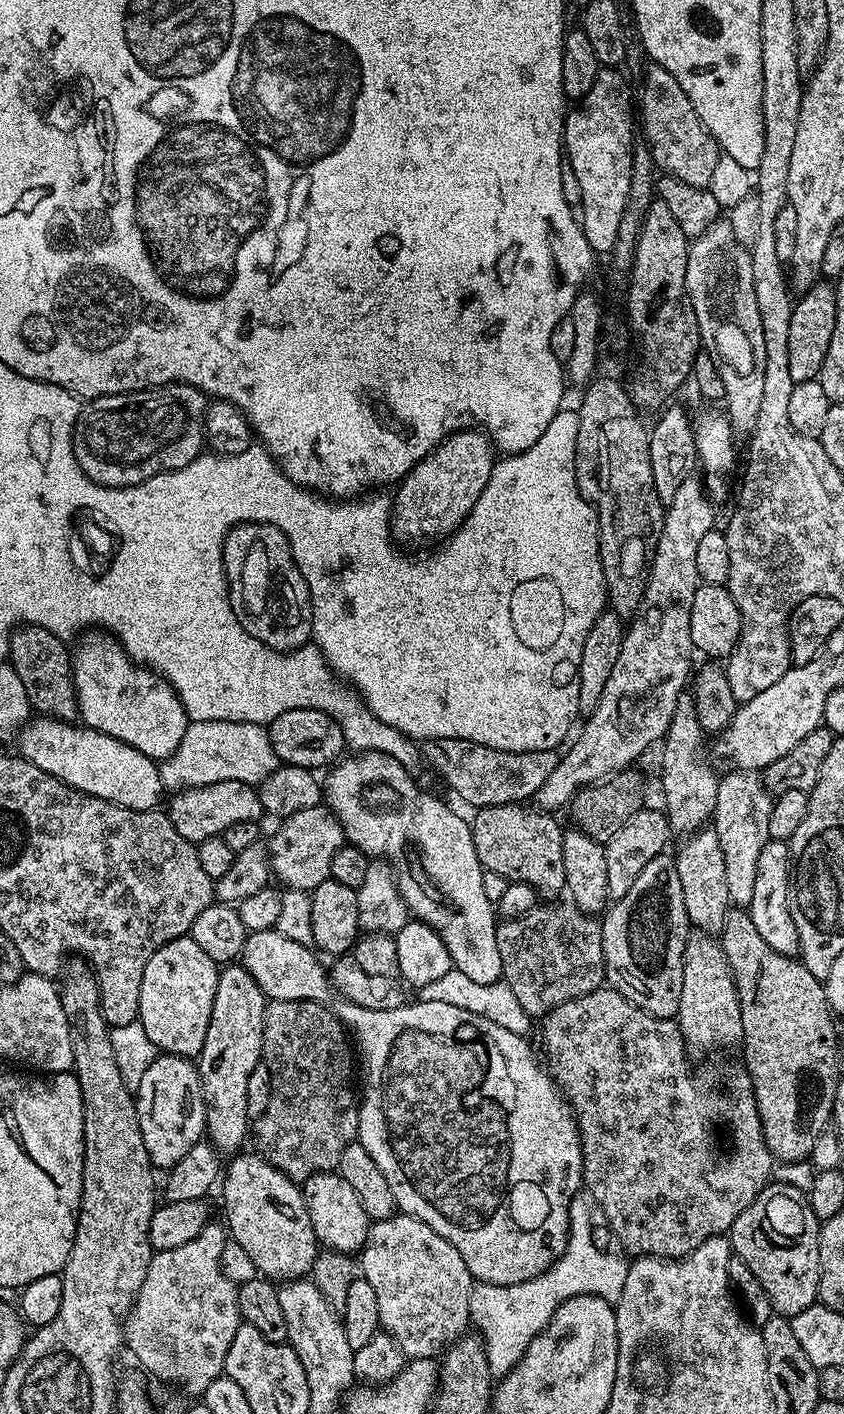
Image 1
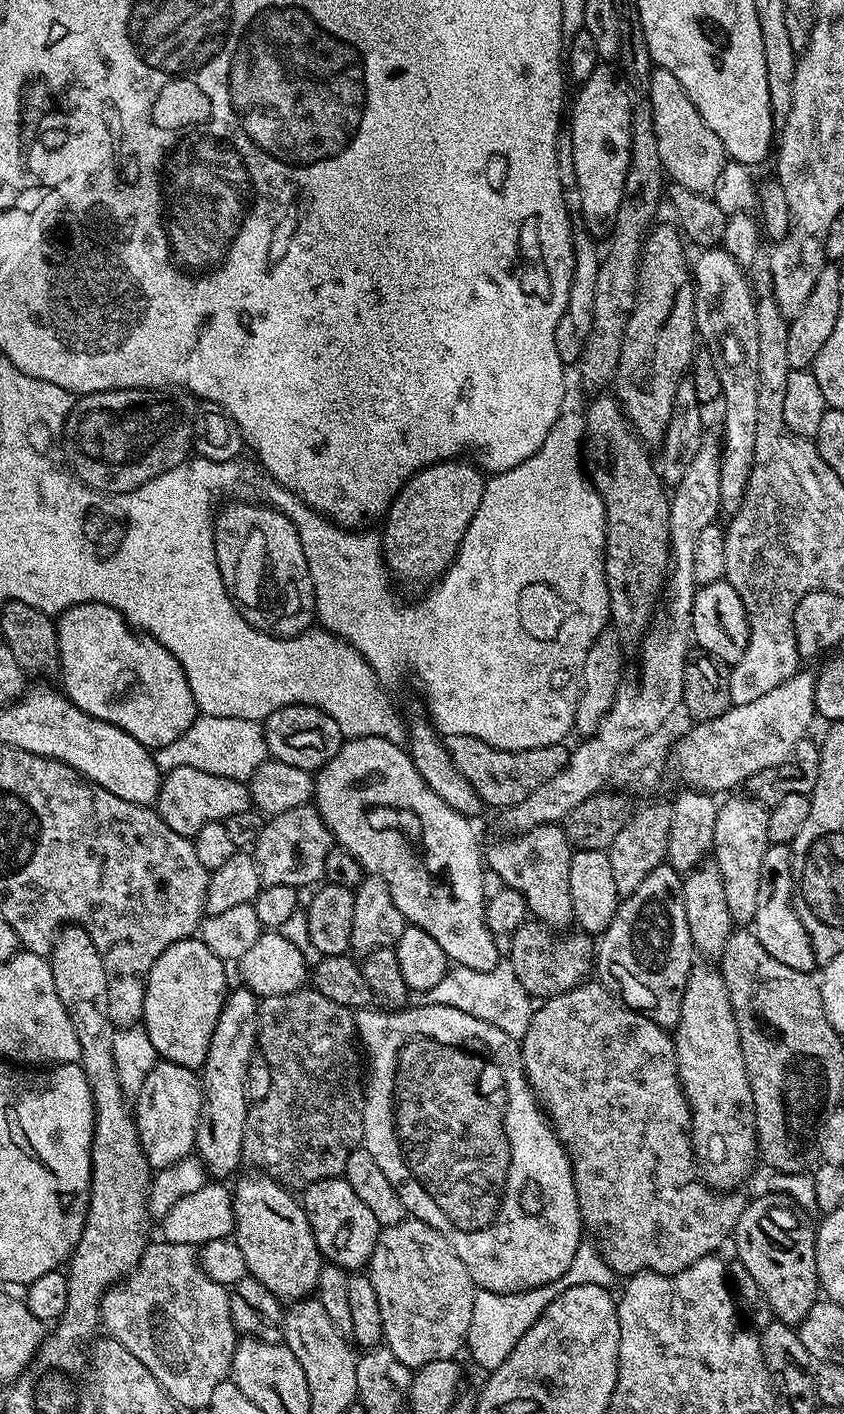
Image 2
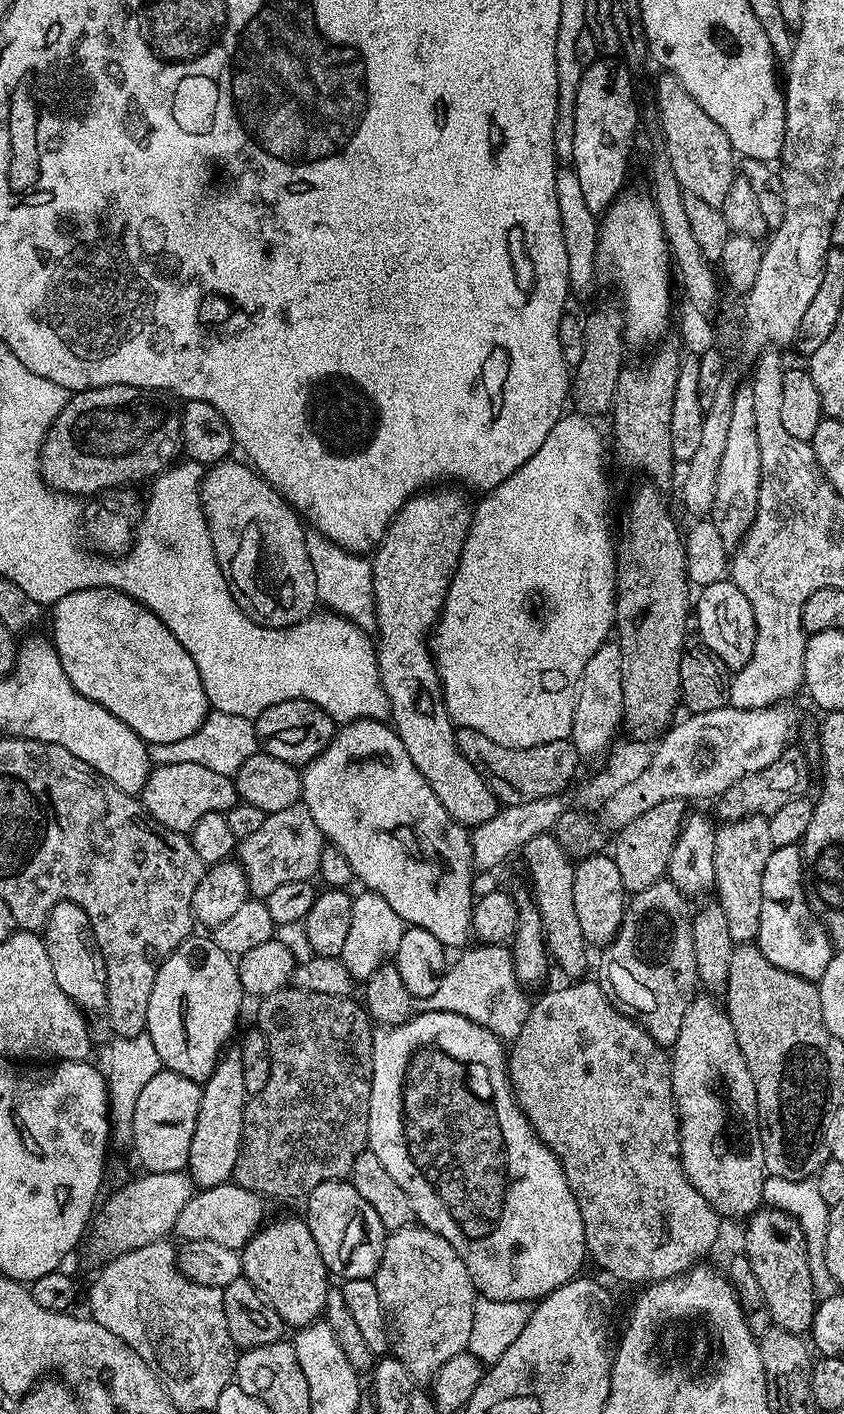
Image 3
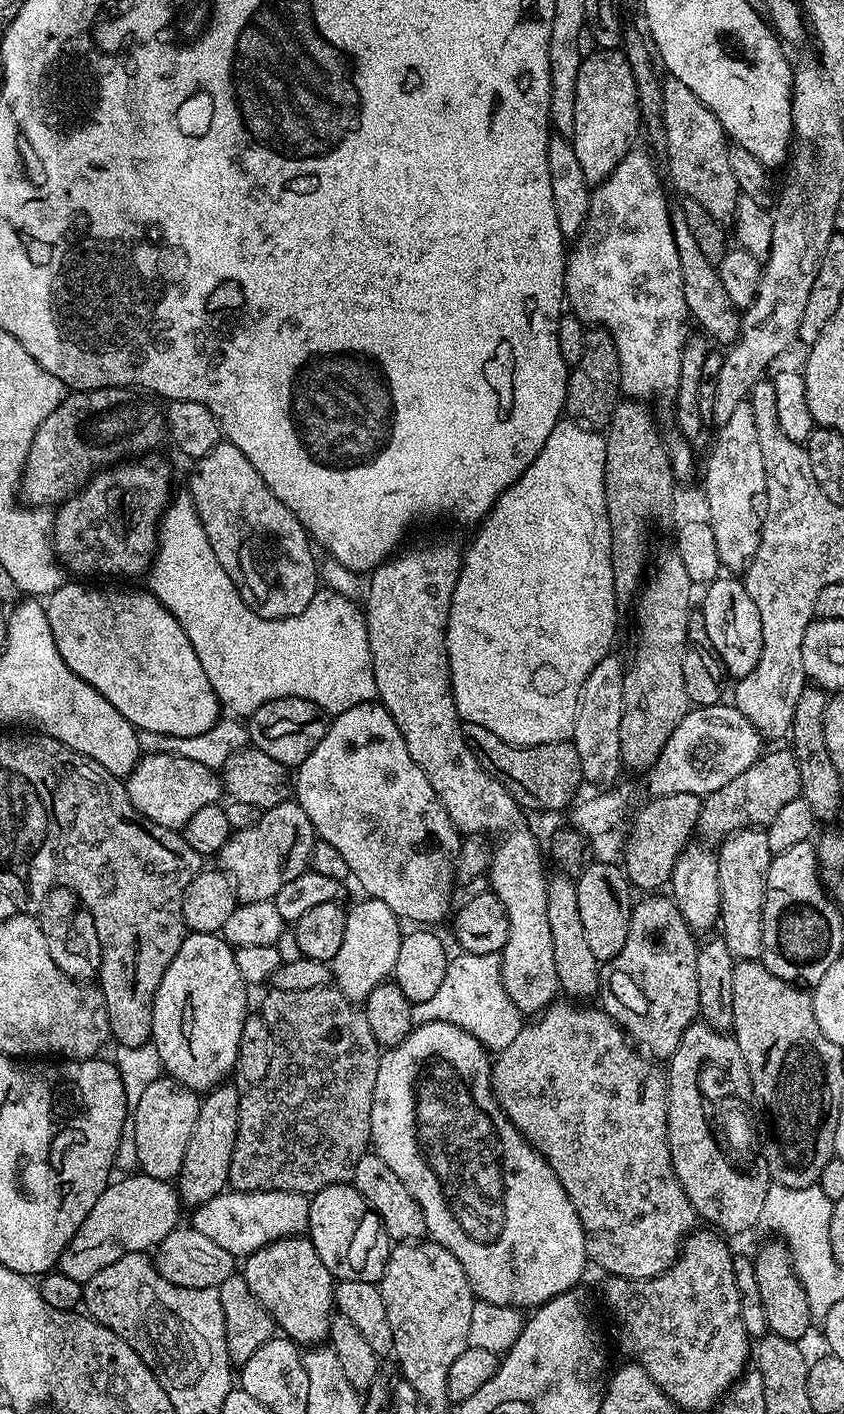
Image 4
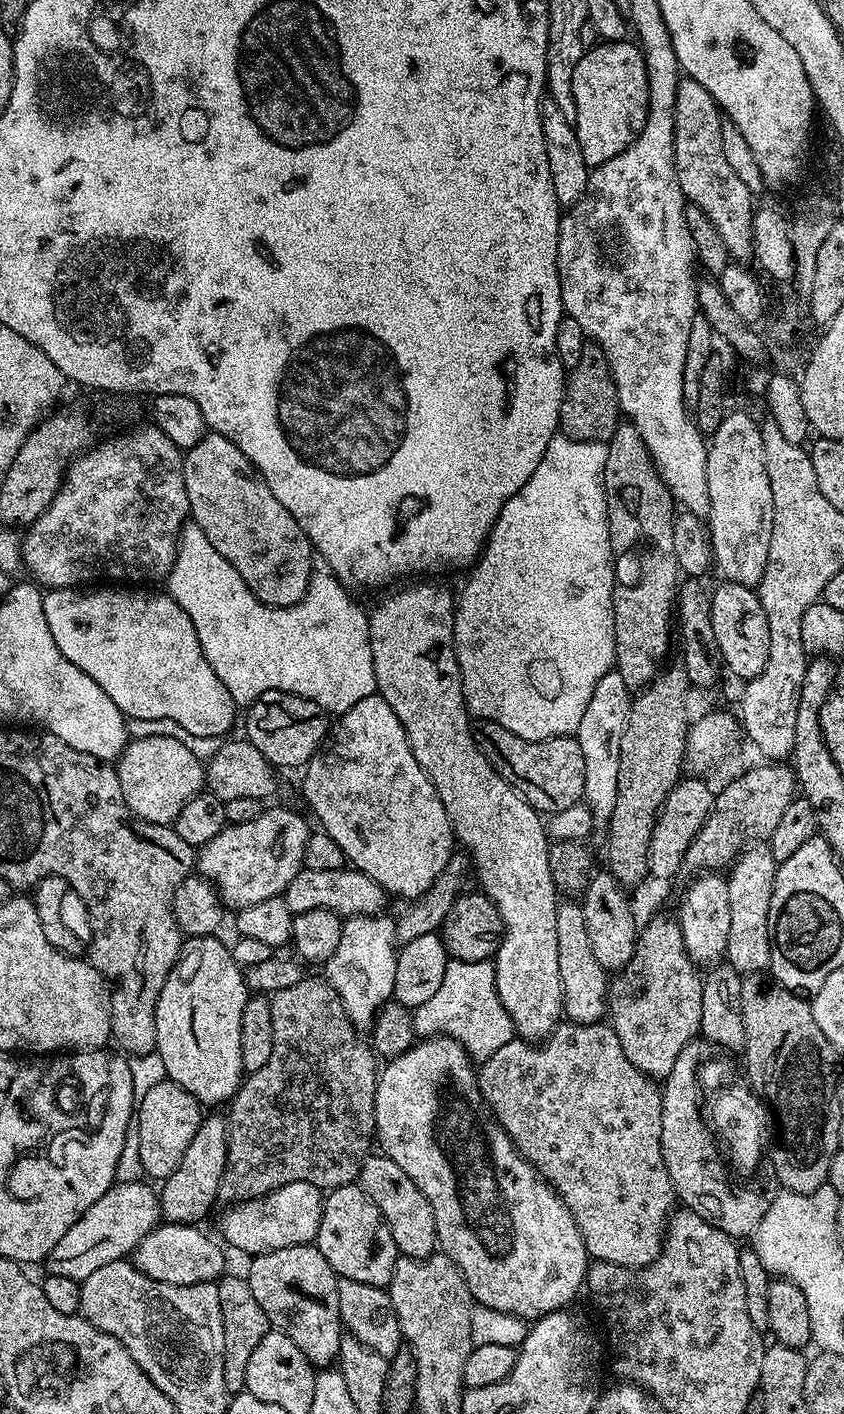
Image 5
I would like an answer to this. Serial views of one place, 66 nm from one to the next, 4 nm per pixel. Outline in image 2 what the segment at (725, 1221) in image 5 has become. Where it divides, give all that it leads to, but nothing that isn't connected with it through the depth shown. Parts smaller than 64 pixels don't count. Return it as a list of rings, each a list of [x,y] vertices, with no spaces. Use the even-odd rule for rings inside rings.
[[[696,962],[686,982],[682,1014],[674,1029],[680,1085],[692,1112],[692,1152],[700,1175],[717,1190],[732,1190],[758,1164],[754,1094],[742,1058],[738,1022],[719,967]]]

